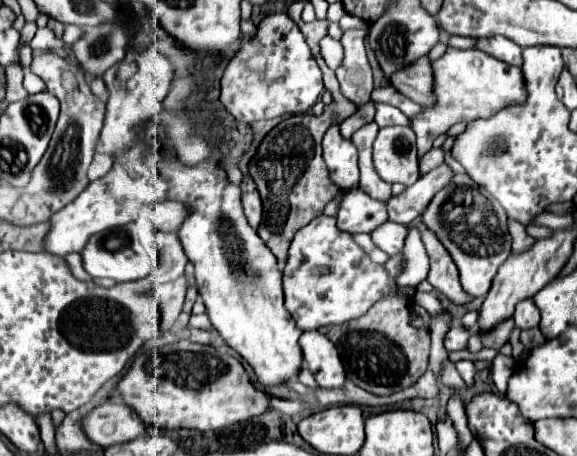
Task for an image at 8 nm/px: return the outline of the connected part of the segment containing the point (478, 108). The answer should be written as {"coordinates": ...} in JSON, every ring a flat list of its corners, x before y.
{"coordinates":[[448,48,448,52,432,66,436,74,438,104,424,108,422,114,412,120,412,130,418,136,418,158,430,152,434,138,448,132,450,126,472,122,476,118,490,118,504,108,524,104,528,98,522,68,500,62,488,54,480,54,480,50]]}

